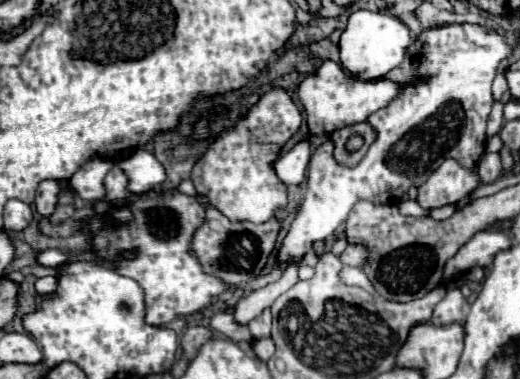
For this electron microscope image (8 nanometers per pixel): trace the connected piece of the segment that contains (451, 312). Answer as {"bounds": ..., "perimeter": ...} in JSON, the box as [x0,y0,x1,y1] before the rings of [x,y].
{"bounds":[432,288,464,326],"perimeter":[[[452,288],[446,292],[446,296],[436,304],[434,312],[432,312],[432,324],[442,326],[442,324],[452,324],[452,322],[460,322],[462,320],[462,304],[464,304],[464,296],[458,288]]]}

